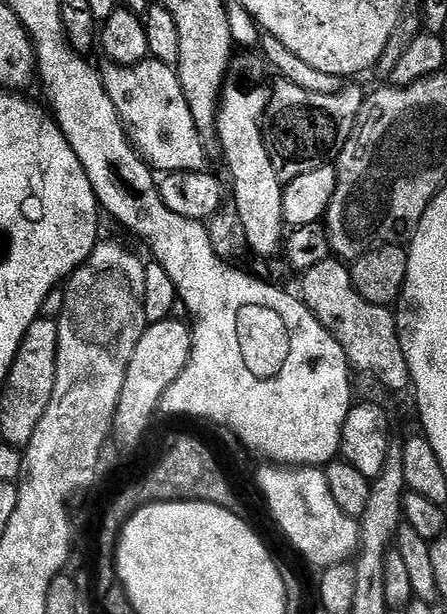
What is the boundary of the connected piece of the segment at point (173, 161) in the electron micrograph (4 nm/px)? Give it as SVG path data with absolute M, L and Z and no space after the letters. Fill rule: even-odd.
M152 57L135 65L121 65L110 61L105 65L106 67L100 68L100 73L103 85L107 89L107 97L111 97L111 105L115 105L130 143L137 148L137 154L157 173L204 172L207 165L205 165L205 147L201 144L204 143L203 137L197 132L195 117L191 117L191 105L183 93L181 79L177 76L176 70L170 64L160 63L158 59ZM125 103L137 103L137 119L125 108Z

